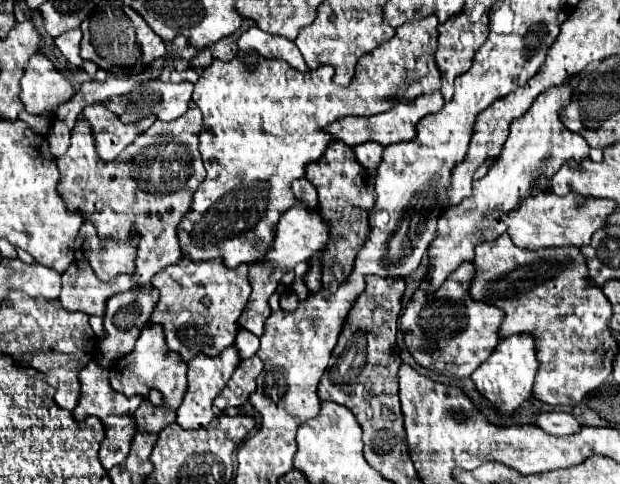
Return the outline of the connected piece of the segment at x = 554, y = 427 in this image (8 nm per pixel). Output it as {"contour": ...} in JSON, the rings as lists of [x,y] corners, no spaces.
{"contour":[[[565,412],[537,414],[537,426],[553,436],[565,436],[579,430],[579,422],[571,414],[565,414]]]}

